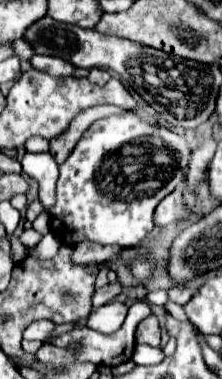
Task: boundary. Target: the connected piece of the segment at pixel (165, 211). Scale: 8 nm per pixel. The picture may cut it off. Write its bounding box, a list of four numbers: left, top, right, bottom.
[153,188,189,226]

